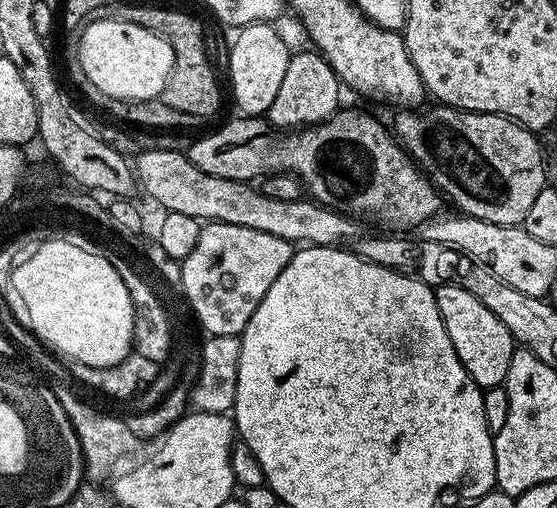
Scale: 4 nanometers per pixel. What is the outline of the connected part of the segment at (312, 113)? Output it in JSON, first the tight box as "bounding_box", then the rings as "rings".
{"bounding_box":[267,50,343,130],"rings":[[[316,50],[294,51],[287,62],[287,74],[279,85],[279,94],[271,102],[267,120],[277,130],[300,130],[310,124],[320,124],[338,111],[343,85],[333,73],[333,67]]]}

